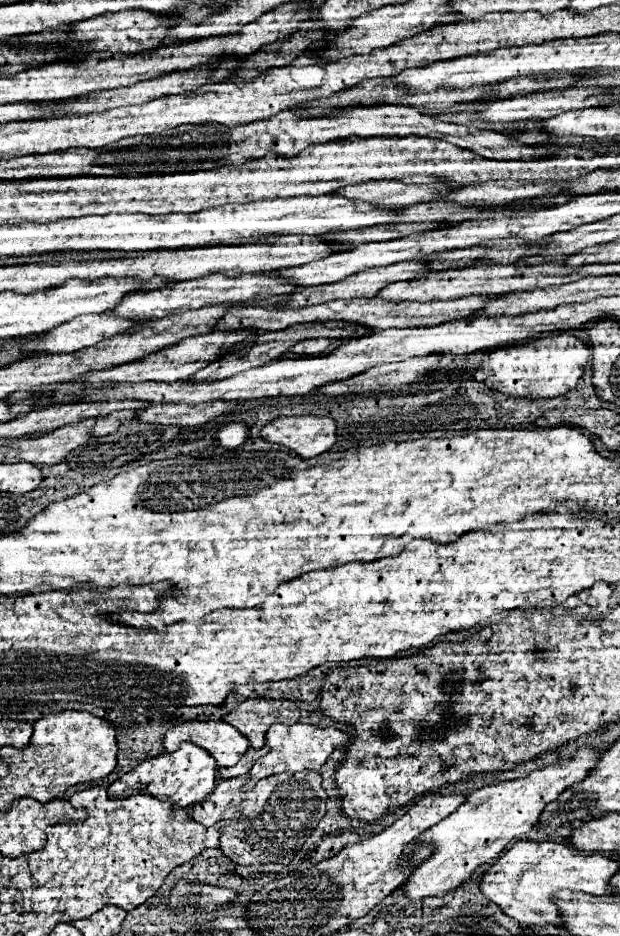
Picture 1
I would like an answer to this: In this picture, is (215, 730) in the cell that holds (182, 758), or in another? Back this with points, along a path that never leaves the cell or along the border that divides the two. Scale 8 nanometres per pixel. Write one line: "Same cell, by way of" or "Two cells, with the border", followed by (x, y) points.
Two cells, with the border (164, 752), (175, 752), (184, 742), (189, 742), (212, 755), (218, 768)

